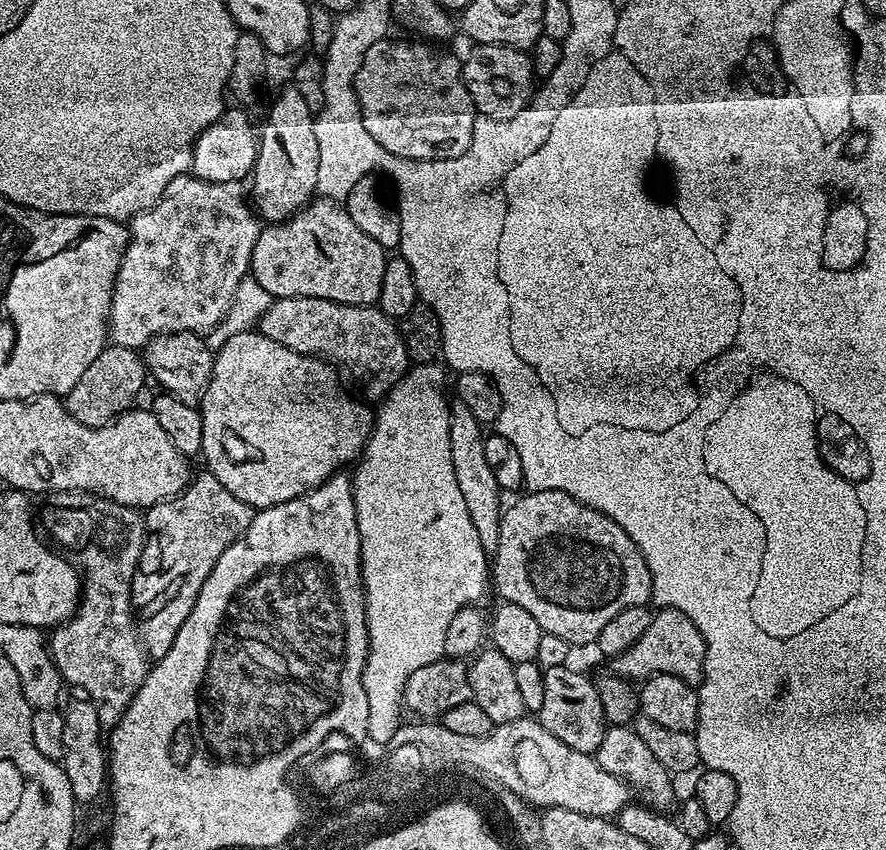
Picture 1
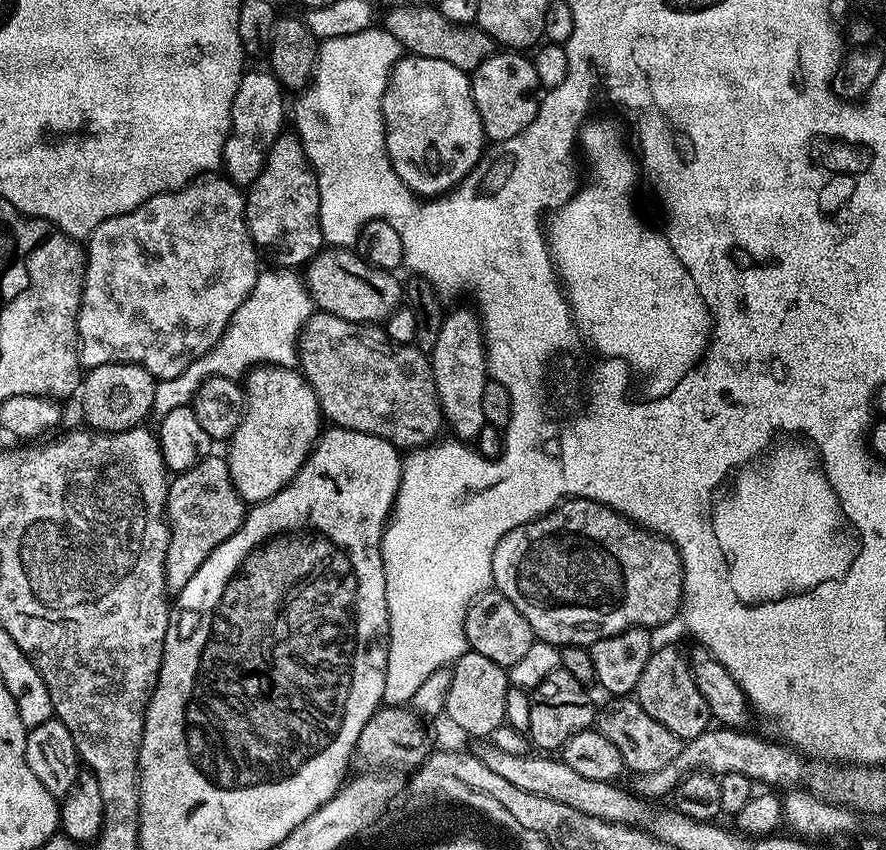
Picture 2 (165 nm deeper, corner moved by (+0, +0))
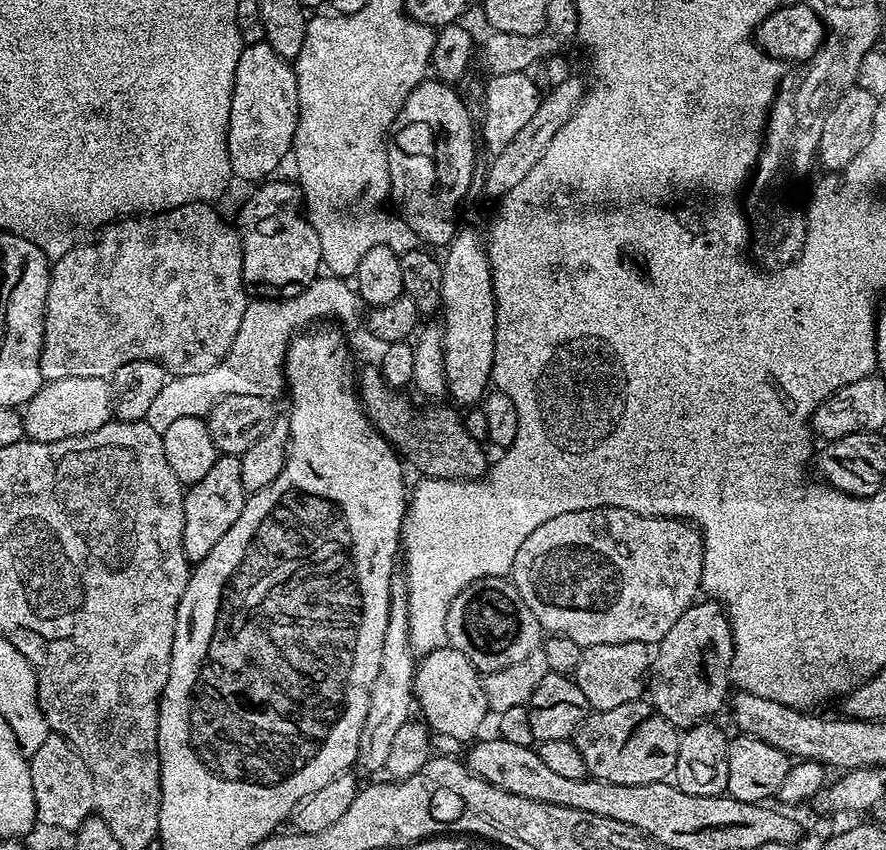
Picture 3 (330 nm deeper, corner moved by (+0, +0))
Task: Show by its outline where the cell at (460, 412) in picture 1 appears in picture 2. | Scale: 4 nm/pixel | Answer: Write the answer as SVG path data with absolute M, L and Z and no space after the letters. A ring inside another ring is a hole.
M460 310L445 317L442 331L430 353L436 397L439 399L441 417L452 430L457 441L471 443L484 428L482 412L482 387L488 379L487 356L484 353L483 332L473 311Z

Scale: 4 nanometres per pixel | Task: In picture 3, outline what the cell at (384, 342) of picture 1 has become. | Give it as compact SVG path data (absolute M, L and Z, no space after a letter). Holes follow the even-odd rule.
M372 366L361 376L359 373L358 395L368 421L409 465L412 463L424 472L420 474L434 480L474 480L488 471L490 460L484 457L485 445L466 434L461 413L456 413L455 407L442 409L440 420L412 420L411 402L396 392L399 391L390 387L379 367Z

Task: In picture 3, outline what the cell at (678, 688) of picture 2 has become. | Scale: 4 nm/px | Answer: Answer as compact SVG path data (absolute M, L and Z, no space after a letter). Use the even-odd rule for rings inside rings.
M711 598L701 599L691 604L666 630L666 634L655 645L654 655L650 660L650 671L646 681L646 696L653 708L666 722L670 722L677 730L685 730L695 726L700 721L707 721L715 717L720 707L725 707L729 699L730 685L732 684L732 659L734 658L734 638L732 637L732 622L724 609Z

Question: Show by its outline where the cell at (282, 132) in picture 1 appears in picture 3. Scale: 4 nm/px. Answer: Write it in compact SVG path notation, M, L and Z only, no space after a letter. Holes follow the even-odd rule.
M269 178L259 185L260 188L240 208L240 245L242 246L242 274L245 285L256 288L288 288L291 284L307 286L321 275L322 242L314 234L314 226L308 221L304 207L304 194L299 183Z

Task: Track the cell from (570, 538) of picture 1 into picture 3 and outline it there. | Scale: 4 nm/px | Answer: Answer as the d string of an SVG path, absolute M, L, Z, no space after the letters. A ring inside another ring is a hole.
M591 508L590 510L574 510L566 514L558 514L558 518L550 518L550 522L542 522L534 534L518 546L518 554L514 554L514 566L510 573L512 585L522 594L522 602L530 606L530 614L538 618L541 629L548 634L559 634L578 642L583 649L599 644L617 644L618 642L642 642L649 646L659 644L660 639L682 618L682 614L697 603L702 589L702 562L704 561L704 543L700 537L700 529L687 520L673 520L670 516L643 516L634 514L625 508Z

